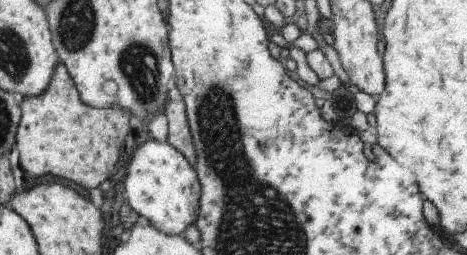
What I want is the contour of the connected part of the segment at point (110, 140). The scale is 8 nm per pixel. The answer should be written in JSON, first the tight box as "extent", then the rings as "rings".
{"extent":[17,63,132,190],"rings":[[[64,63],[55,70],[46,92],[39,97],[24,97],[20,105],[23,109],[23,118],[17,132],[17,150],[20,152],[19,166],[24,173],[34,178],[64,178],[92,190],[106,182],[110,178],[110,172],[118,168],[122,148],[132,130],[132,113],[123,108],[95,109],[88,106],[82,100],[75,80]]]}

